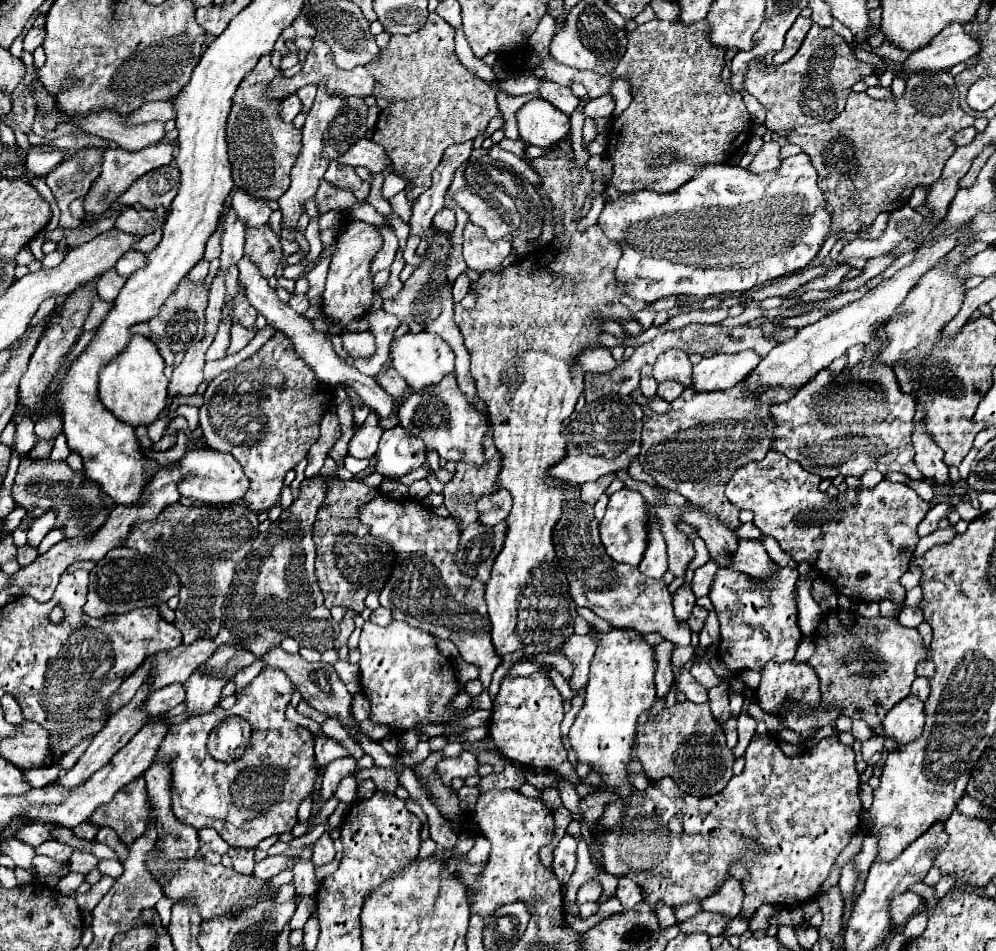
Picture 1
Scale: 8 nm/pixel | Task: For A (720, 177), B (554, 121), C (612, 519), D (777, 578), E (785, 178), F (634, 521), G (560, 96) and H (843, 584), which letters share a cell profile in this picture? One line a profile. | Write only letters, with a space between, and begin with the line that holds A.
A E
B
C F
D
G
H

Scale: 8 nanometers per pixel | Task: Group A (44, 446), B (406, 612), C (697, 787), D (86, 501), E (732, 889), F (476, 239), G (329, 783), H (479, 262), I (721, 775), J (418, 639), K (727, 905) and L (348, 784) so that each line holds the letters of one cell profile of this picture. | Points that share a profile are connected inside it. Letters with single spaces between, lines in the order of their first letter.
A
B
C I
D
E K
F H
G
J
L

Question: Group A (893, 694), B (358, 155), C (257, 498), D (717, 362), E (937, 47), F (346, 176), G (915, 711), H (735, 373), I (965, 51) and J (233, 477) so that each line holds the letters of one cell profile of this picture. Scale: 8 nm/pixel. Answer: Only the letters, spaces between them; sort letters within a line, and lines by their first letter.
A
B
C
D H
E I
F
G
J

